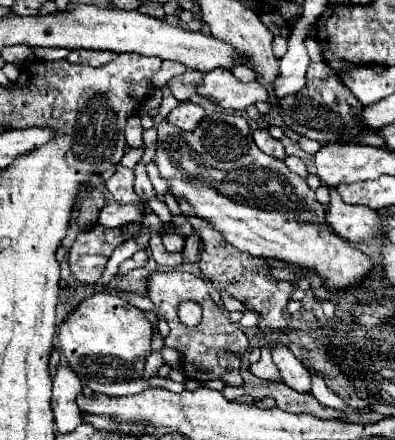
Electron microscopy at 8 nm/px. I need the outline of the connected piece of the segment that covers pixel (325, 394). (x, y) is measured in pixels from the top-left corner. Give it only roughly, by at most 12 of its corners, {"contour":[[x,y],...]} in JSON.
{"contour":[[311,374],[311,394],[319,404],[341,410],[359,412],[349,408],[337,394],[333,394],[319,374]]}

